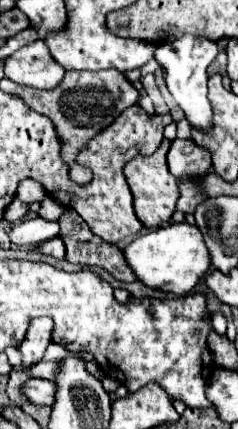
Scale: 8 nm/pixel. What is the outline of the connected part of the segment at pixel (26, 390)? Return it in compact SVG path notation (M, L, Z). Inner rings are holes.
M28 379L22 385L22 393L34 405L52 405L54 383L48 379Z

